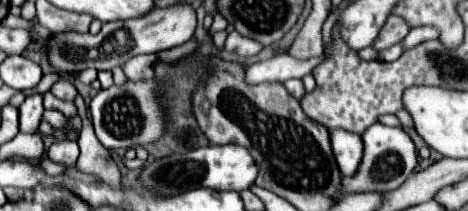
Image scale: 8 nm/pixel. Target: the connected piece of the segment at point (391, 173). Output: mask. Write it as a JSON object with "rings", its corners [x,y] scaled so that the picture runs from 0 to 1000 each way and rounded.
{"rings":[[[799,583],[795,602],[786,602],[774,630],[774,659],[778,659],[778,754],[774,754],[774,782],[756,839],[735,839],[739,915],[752,915],[752,905],[842,905],[846,886],[855,886],[885,810],[889,754],[893,754],[889,697],[885,697],[880,659],[872,649],[872,630],[863,630],[863,611],[855,611],[855,602],[829,602],[816,583]]]}

